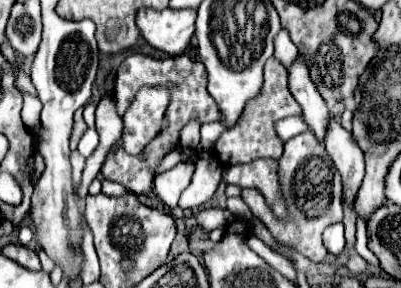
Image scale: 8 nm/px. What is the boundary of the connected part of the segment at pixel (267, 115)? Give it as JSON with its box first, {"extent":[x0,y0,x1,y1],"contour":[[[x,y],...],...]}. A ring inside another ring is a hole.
{"extent":[214,56,302,164],"contour":[[[272,56],[264,66],[264,84],[262,84],[260,94],[246,102],[246,108],[244,108],[238,124],[234,128],[226,130],[218,138],[218,142],[214,146],[216,156],[220,158],[222,164],[246,164],[256,158],[276,158],[278,160],[282,156],[284,142],[274,132],[274,124],[286,116],[300,116],[300,114],[302,114],[302,108],[288,90],[288,72]]]}

